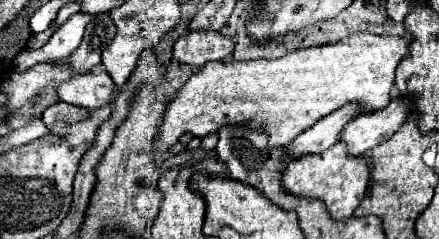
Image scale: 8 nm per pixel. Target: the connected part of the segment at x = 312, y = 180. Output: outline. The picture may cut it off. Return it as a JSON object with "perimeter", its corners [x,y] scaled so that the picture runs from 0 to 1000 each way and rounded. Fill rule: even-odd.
{"perimeter":[[[763,598],[759,615],[740,623],[740,640],[695,649],[677,657],[677,674],[663,674],[658,707],[645,724],[645,782],[667,816],[731,833],[745,858],[754,908],[781,925],[795,916],[827,841],[841,782],[841,741],[845,741],[845,682],[827,649],[795,657],[786,607]]]}

